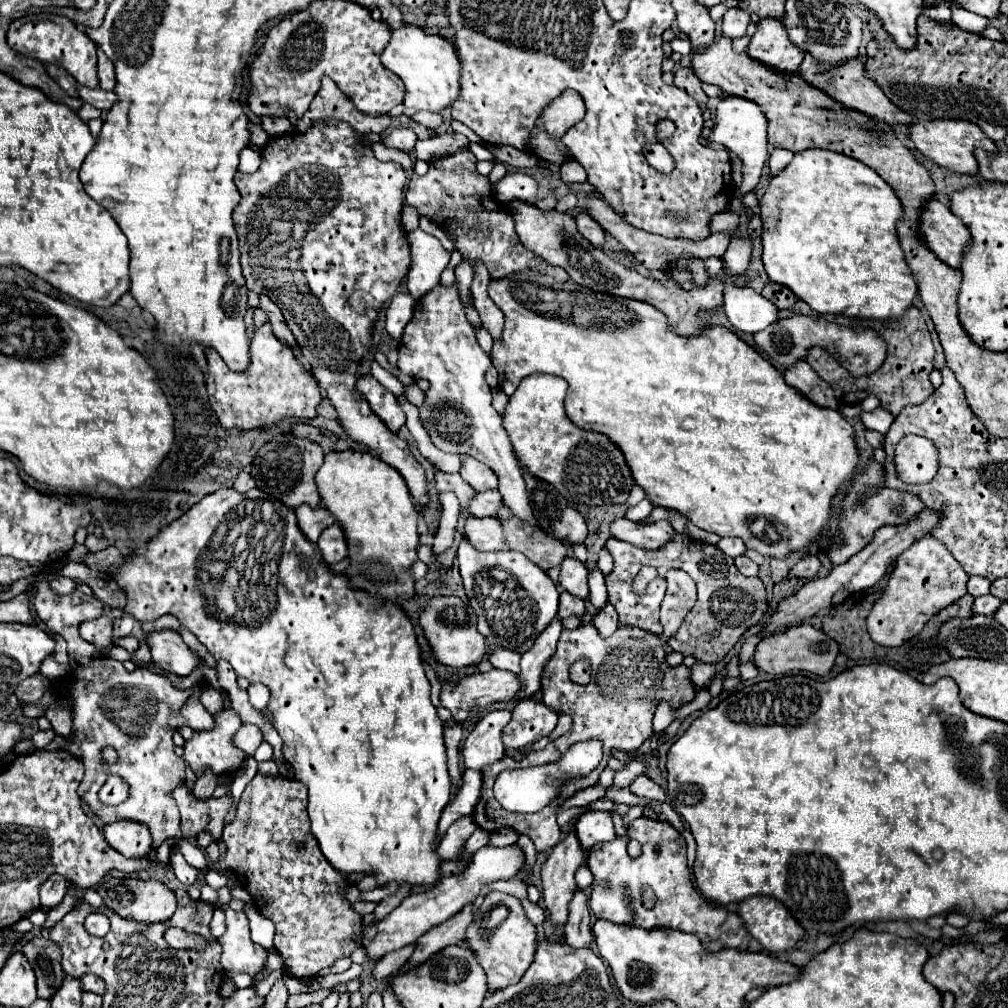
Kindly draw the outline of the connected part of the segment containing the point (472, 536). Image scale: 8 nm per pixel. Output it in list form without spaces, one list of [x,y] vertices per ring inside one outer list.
[[[467,517],[463,535],[471,541],[475,549],[481,549],[481,551],[509,549],[505,535],[503,535],[503,525],[497,517],[489,517],[489,519]]]

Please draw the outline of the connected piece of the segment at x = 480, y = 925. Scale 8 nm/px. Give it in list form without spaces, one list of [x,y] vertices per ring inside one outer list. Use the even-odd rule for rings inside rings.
[[[491,891],[485,895],[481,909],[475,911],[473,925],[469,927],[467,945],[469,945],[469,949],[473,949],[477,953],[481,967],[485,969],[485,973],[489,977],[489,991],[513,985],[523,977],[523,973],[529,969],[529,965],[533,963],[533,957],[535,957],[535,939],[537,939],[537,929],[527,919],[525,909],[517,897],[499,893],[499,891]],[[497,907],[505,907],[507,917],[503,921],[499,921],[499,925],[491,925],[491,913]]]

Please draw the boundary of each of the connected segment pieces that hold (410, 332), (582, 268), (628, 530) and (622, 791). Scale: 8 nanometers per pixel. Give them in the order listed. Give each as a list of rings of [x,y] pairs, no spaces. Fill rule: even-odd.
[[[439,285],[417,301],[415,315],[407,323],[397,351],[397,367],[401,373],[421,377],[431,383],[425,397],[425,407],[421,407],[419,413],[433,445],[445,453],[471,455],[491,467],[499,477],[499,493],[503,495],[503,503],[513,511],[515,517],[539,527],[527,499],[521,467],[501,425],[501,415],[491,405],[491,387],[485,381],[485,373],[491,369],[491,357],[479,347],[475,331],[463,313],[455,285]]]
[[[519,199],[509,201],[505,205],[511,209],[511,215],[513,215],[513,221],[515,221],[515,231],[517,231],[519,241],[523,243],[525,249],[533,251],[535,255],[539,255],[541,259],[545,259],[551,265],[563,267],[569,273],[569,277],[579,285],[585,285],[593,291],[601,291],[601,293],[609,293],[609,295],[641,299],[645,303],[655,305],[657,309],[661,309],[669,317],[669,323],[681,335],[697,335],[699,331],[703,331],[707,325],[697,321],[697,317],[695,317],[697,311],[701,307],[717,307],[717,305],[723,303],[723,283],[719,279],[719,273],[723,269],[723,261],[719,257],[705,259],[705,269],[709,273],[709,283],[705,287],[695,287],[691,291],[685,291],[671,279],[653,281],[653,279],[641,277],[639,273],[615,263],[611,257],[607,257],[601,249],[593,247],[577,231],[575,217],[569,215],[569,213],[559,213],[555,209],[553,211],[543,211],[535,205],[529,205],[529,203],[519,201]]]
[[[617,519],[611,523],[611,535],[627,541],[635,547],[641,549],[661,549],[663,545],[667,545],[669,541],[673,541],[673,537],[677,535],[677,531],[673,529],[673,525],[669,521],[655,521],[649,525],[641,525],[641,523],[633,523],[629,519]]]
[[[611,785],[611,787],[605,791],[605,797],[607,797],[609,801],[613,801],[613,803],[627,803],[628,806],[641,806],[643,808],[650,807],[657,815],[661,813],[661,806],[658,803],[652,803],[646,798],[635,797],[629,787]]]

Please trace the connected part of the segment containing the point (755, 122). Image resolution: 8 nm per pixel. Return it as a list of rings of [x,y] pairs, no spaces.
[[[721,95],[721,101],[715,109],[715,127],[713,127],[709,141],[725,145],[735,157],[741,159],[743,183],[739,187],[737,197],[753,191],[761,177],[761,169],[767,161],[767,119],[761,113],[761,109],[749,99],[743,99],[737,95]]]

